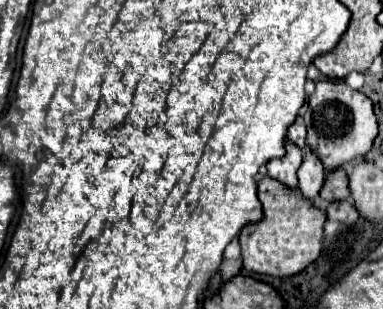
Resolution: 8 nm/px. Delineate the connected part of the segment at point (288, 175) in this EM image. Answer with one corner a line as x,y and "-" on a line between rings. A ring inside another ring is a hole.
286,140
286,156
284,158
274,158
266,164
268,168
268,176
280,180
282,184
286,184
288,188
296,188
298,186
298,178
296,172
302,164
302,150
296,148
290,140

